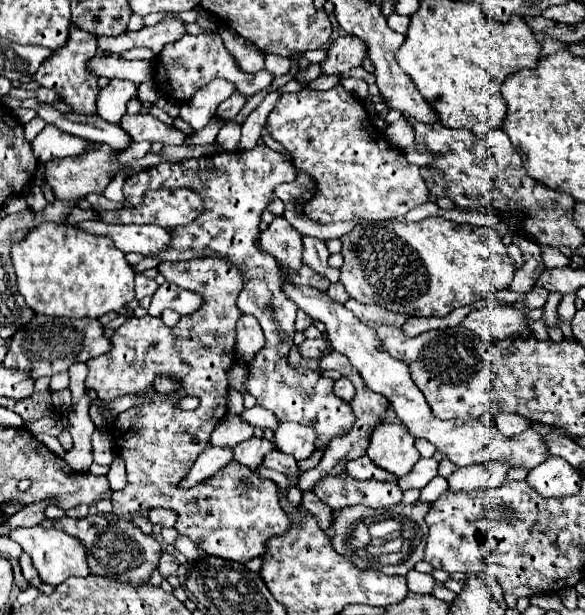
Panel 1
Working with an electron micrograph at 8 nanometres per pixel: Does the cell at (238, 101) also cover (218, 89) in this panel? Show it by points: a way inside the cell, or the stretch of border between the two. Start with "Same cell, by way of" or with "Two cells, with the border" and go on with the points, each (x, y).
Two cells, with the border (217, 116), (218, 105), (220, 105), (222, 101), (228, 99), (228, 97), (231, 97), (235, 92)

